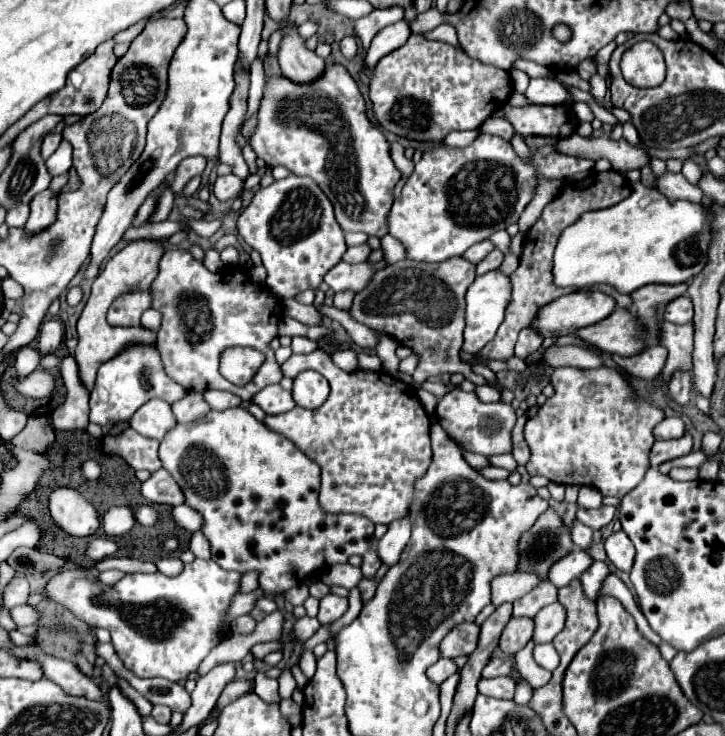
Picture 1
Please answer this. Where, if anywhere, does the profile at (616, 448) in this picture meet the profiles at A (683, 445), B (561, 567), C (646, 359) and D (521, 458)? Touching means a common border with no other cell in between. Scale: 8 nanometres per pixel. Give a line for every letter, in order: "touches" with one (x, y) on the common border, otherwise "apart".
A: touches (649, 453)
B: apart
C: touches (623, 371)
D: touches (526, 442)

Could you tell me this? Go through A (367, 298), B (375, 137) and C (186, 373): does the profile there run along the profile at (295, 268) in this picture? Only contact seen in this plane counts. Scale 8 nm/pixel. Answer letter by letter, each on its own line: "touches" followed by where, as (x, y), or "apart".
A: apart
B: touches (325, 194)
C: touches (272, 294)

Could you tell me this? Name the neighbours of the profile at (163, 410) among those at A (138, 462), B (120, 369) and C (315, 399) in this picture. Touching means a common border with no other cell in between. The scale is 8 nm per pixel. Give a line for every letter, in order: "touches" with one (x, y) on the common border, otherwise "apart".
A: touches (144, 435)
B: touches (148, 401)
C: apart

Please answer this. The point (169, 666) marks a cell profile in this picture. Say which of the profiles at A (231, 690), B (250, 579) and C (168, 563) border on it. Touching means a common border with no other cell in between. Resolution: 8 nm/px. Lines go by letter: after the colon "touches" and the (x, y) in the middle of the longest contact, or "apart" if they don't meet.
A: apart
B: touches (239, 583)
C: touches (172, 576)

